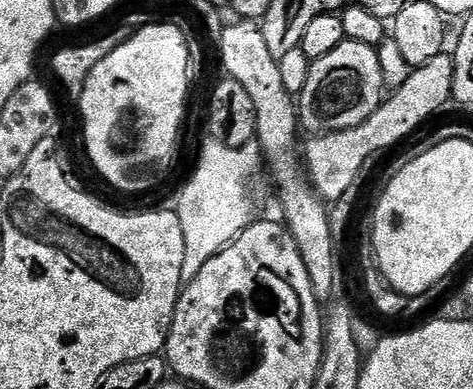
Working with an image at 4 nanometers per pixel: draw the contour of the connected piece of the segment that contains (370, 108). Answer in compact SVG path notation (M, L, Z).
M345 40L341 47L329 51L325 59L311 62L305 91L297 94L299 124L311 135L352 129L365 123L365 119L369 119L369 115L373 115L384 100L385 90L376 46Z

